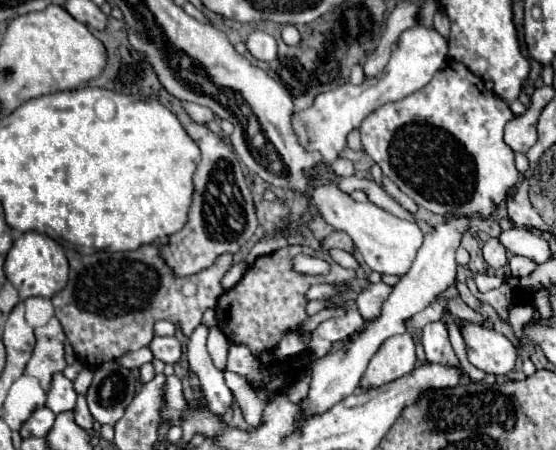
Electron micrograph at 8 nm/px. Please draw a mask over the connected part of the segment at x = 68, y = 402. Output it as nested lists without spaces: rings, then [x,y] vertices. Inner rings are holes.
[[[55,373],[51,379],[51,387],[47,391],[47,407],[51,411],[63,413],[63,411],[73,411],[77,401],[77,393],[73,389],[73,383],[63,375],[63,373]]]

